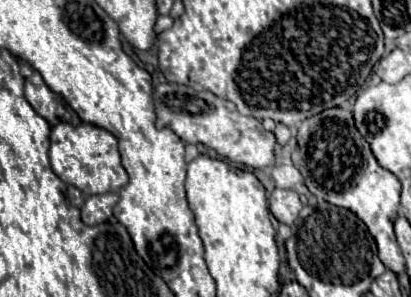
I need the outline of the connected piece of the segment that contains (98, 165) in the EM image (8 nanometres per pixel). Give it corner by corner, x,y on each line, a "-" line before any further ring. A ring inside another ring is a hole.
59,123
51,129
51,149
49,149
51,167
59,179
69,185
75,185
85,195
95,193
117,193
127,181
127,171
121,165
121,155
117,149
117,139
95,125
81,123
73,127
71,123

